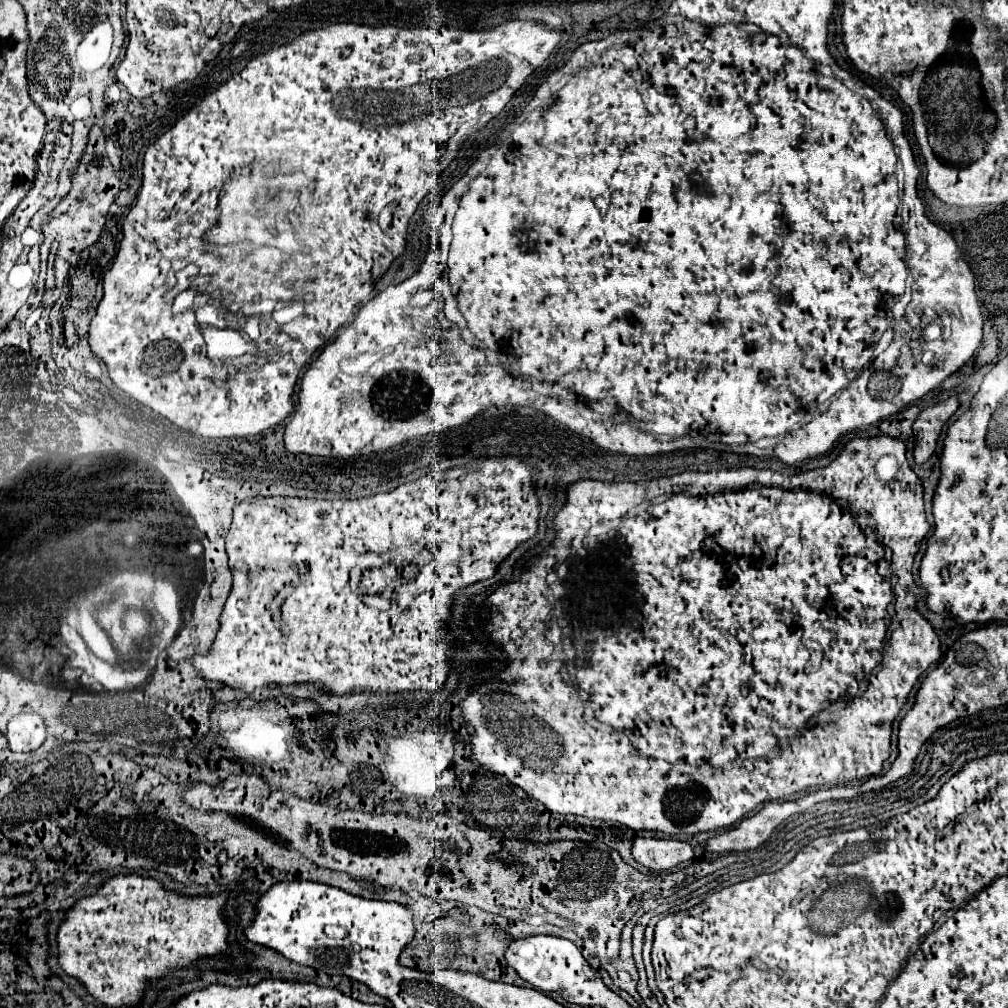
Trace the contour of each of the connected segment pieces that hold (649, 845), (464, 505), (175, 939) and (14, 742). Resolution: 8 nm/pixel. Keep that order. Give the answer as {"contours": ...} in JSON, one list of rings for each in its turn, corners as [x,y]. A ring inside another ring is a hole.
{"contours":[[[[636,837],[634,845],[632,845],[632,855],[634,859],[652,869],[652,871],[668,871],[684,861],[694,861],[696,853],[694,853],[694,845],[690,845],[684,839],[656,839],[656,837]]],[[[504,457],[504,459],[486,459],[482,467],[468,471],[464,475],[454,475],[452,473],[428,473],[420,477],[414,483],[400,485],[398,489],[390,493],[380,493],[374,497],[358,499],[358,501],[312,501],[312,499],[298,499],[298,497],[258,497],[258,499],[248,499],[242,501],[240,505],[234,507],[234,521],[230,525],[230,531],[226,535],[226,553],[228,553],[228,565],[234,575],[232,591],[228,595],[228,601],[224,605],[224,611],[220,615],[220,629],[216,633],[216,641],[212,645],[210,655],[202,657],[196,655],[192,659],[194,667],[200,671],[202,677],[222,681],[230,687],[240,687],[246,693],[252,693],[260,685],[286,685],[286,683],[320,683],[322,687],[334,691],[334,693],[350,693],[350,691],[372,691],[372,693],[396,693],[396,691],[416,691],[416,689],[426,689],[426,691],[440,691],[450,663],[450,645],[448,645],[448,633],[446,633],[446,623],[450,619],[450,603],[452,595],[458,589],[464,589],[470,583],[476,583],[480,579],[488,579],[494,575],[498,563],[508,557],[520,543],[528,541],[530,537],[536,535],[538,529],[538,499],[534,495],[534,483],[532,483],[532,473],[522,457]],[[370,539],[374,539],[374,553],[380,555],[380,559],[368,559],[370,557]],[[376,563],[390,563],[382,567],[374,567]],[[238,579],[244,579],[244,587],[240,587]],[[284,585],[294,585],[294,591],[288,595],[288,599],[282,603],[282,619],[288,625],[288,631],[284,633],[280,623],[272,619],[270,613],[270,603],[276,597],[276,593]],[[232,611],[244,613],[238,615],[238,623],[232,621]]],[[[118,875],[104,883],[96,895],[78,901],[68,913],[66,921],[58,931],[58,961],[62,969],[82,981],[88,993],[108,1005],[136,1005],[140,1003],[142,991],[148,979],[158,979],[176,969],[185,975],[193,965],[204,958],[214,958],[226,951],[228,927],[220,917],[226,895],[218,897],[182,897],[176,893],[162,891],[162,885],[154,879],[138,875]]],[[[22,713],[10,719],[8,723],[8,743],[12,751],[34,751],[42,745],[46,739],[46,729],[44,723],[38,715],[34,713]]]]}

